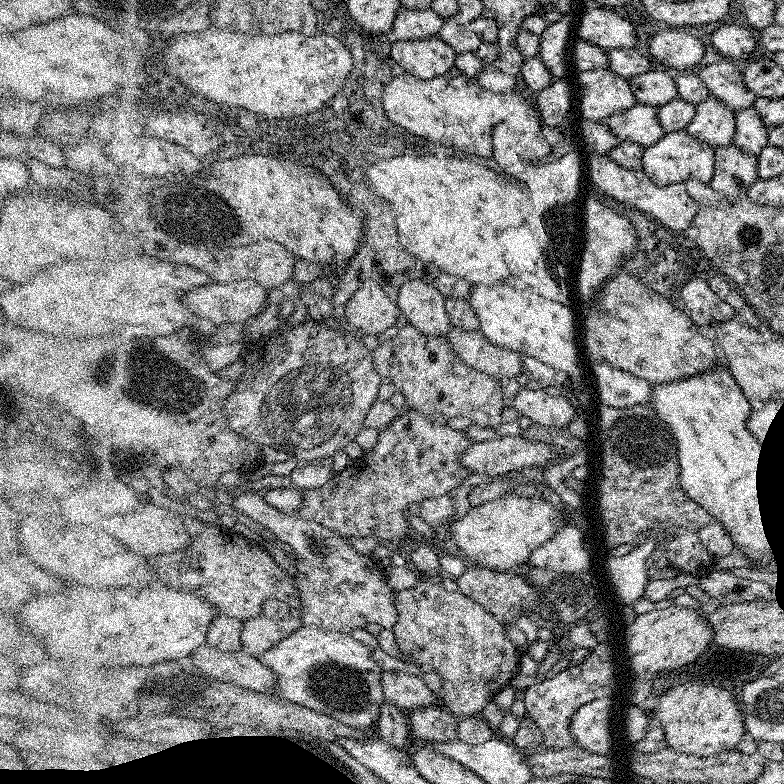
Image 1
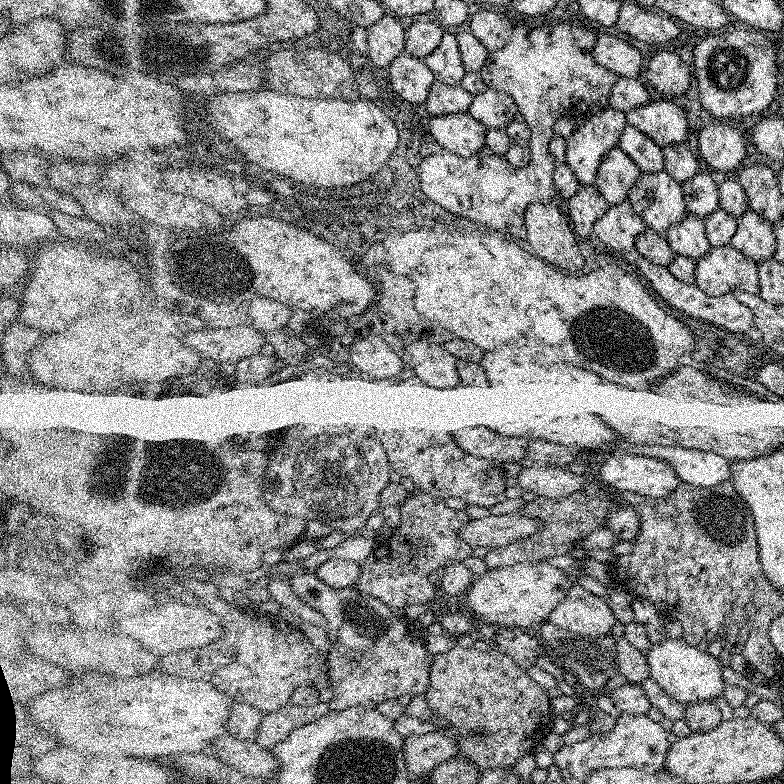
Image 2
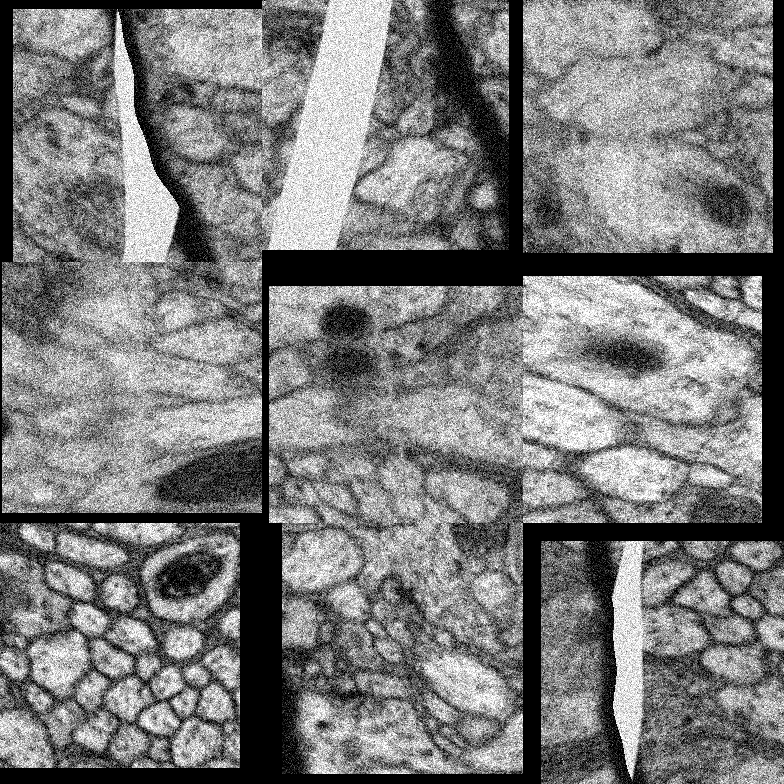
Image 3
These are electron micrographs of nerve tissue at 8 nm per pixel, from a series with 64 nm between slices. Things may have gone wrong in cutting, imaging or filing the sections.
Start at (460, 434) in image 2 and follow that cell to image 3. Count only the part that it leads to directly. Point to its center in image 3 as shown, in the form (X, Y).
(261, 167)

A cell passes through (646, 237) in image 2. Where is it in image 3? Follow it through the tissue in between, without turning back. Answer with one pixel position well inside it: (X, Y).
(128, 746)

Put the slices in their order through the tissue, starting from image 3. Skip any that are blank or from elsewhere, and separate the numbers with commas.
3, 1, 2

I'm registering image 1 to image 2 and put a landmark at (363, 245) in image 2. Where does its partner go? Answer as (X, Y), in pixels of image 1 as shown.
(335, 174)

